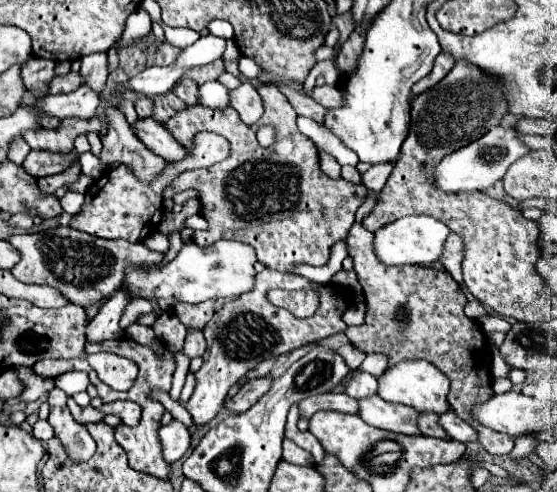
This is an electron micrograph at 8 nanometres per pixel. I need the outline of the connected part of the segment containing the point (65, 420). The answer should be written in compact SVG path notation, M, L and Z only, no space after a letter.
M60 389L50 391L48 423L54 427L56 437L62 441L62 445L72 461L88 461L92 457L92 437L88 435L84 425L80 425L72 419L66 399L68 399L68 395L64 391L60 391Z

